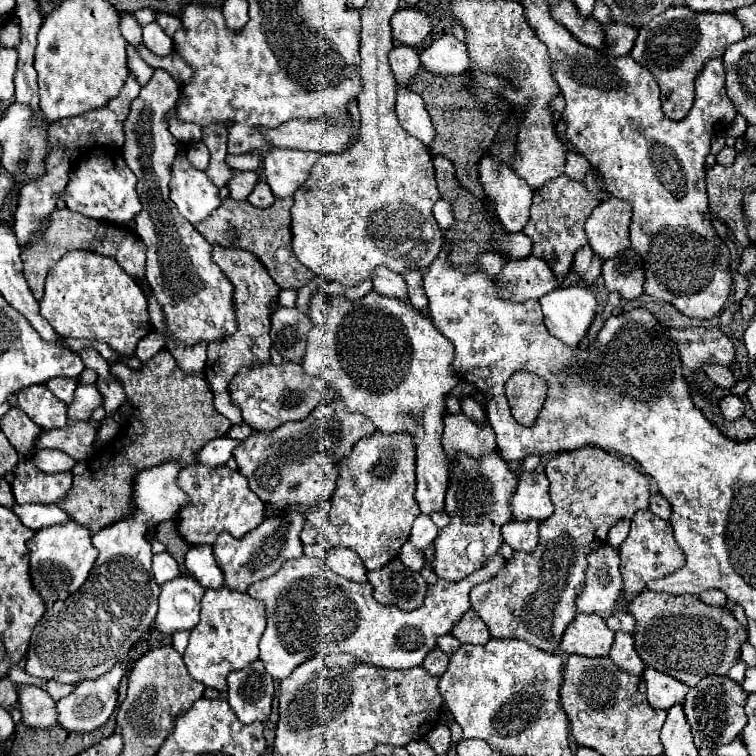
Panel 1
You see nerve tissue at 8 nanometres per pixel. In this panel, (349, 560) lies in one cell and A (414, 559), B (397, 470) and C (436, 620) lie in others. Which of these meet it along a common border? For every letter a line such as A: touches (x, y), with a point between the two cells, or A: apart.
A: apart
B: touches (355, 553)
C: touches (342, 575)

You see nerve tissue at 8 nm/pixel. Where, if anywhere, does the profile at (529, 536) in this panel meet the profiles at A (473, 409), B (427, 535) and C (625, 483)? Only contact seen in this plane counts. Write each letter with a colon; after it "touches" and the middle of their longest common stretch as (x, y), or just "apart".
A: apart
B: apart
C: touches (535, 546)

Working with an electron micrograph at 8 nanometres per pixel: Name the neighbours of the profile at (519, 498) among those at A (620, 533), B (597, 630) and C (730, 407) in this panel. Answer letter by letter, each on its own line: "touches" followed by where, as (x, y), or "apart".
A: apart
B: apart
C: apart

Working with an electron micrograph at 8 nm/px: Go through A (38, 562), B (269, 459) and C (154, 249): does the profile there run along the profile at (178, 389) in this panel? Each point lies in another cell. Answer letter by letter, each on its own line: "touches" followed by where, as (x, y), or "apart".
A: touches (82, 524)
B: apart
C: touches (154, 355)

